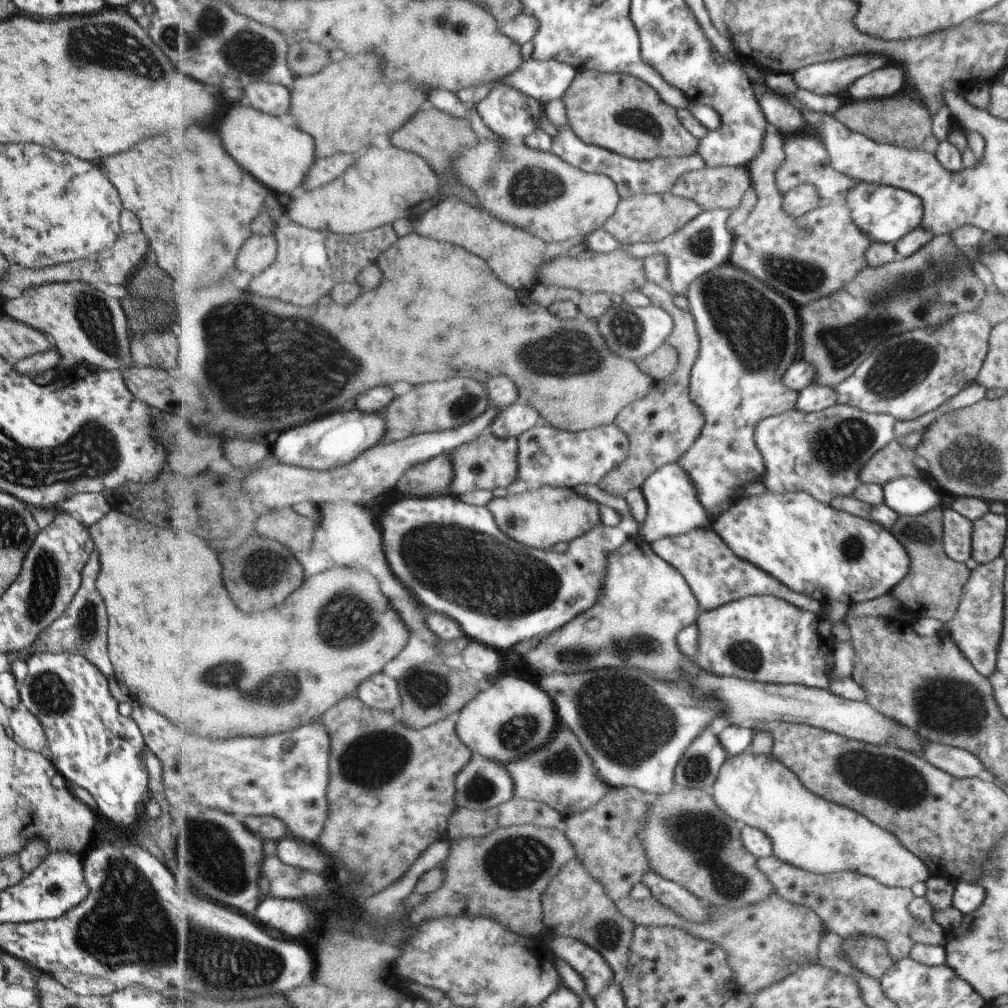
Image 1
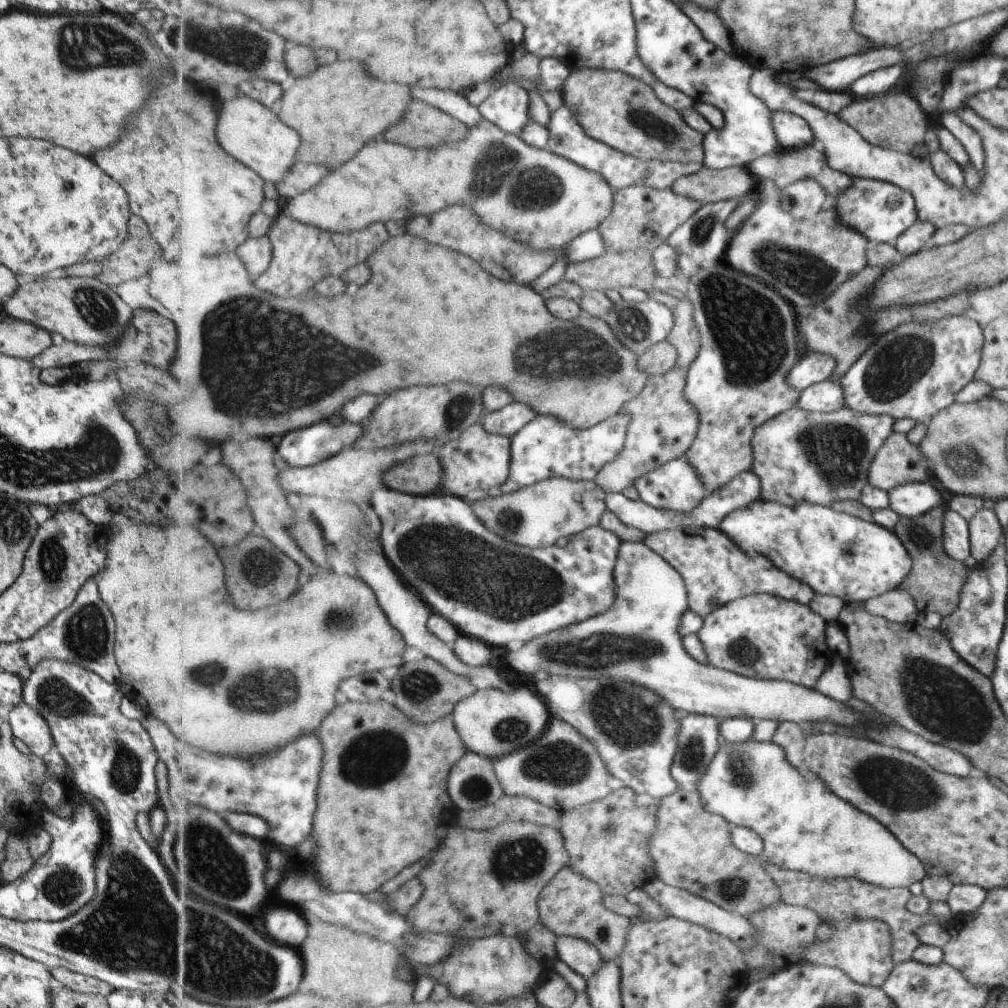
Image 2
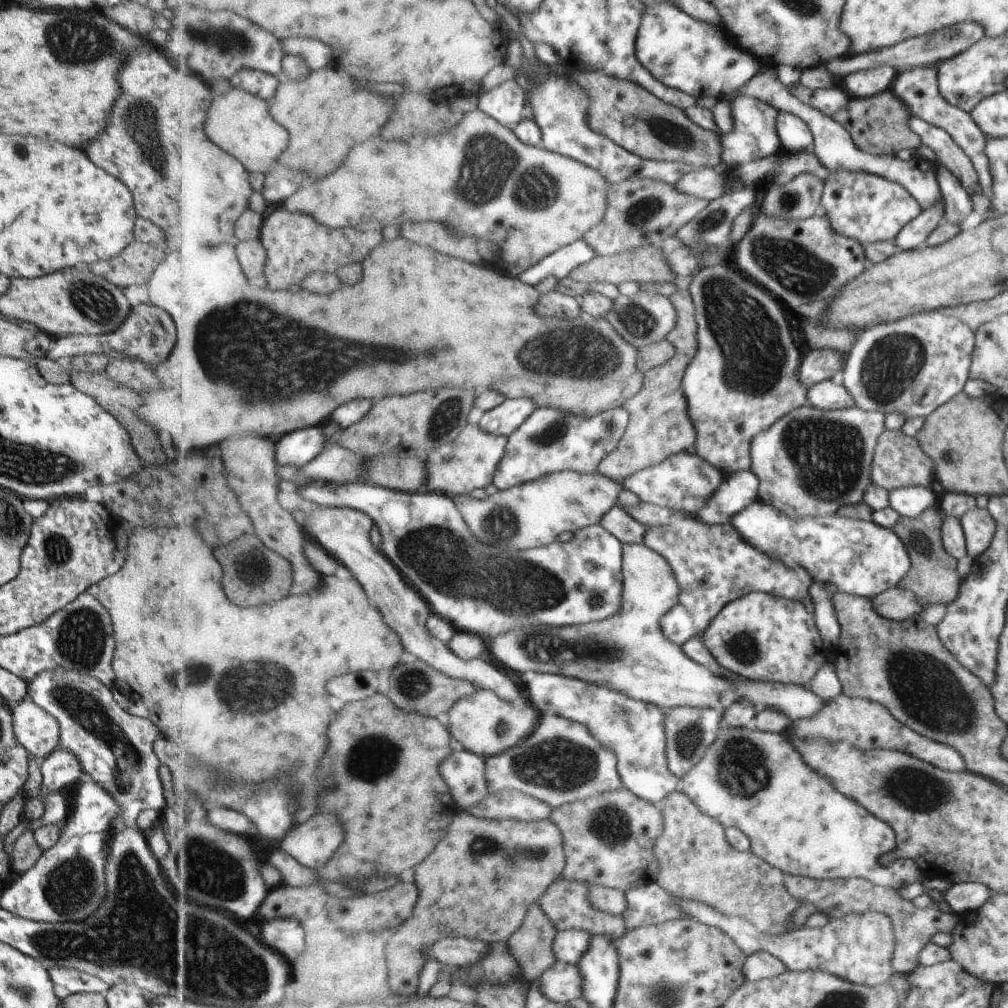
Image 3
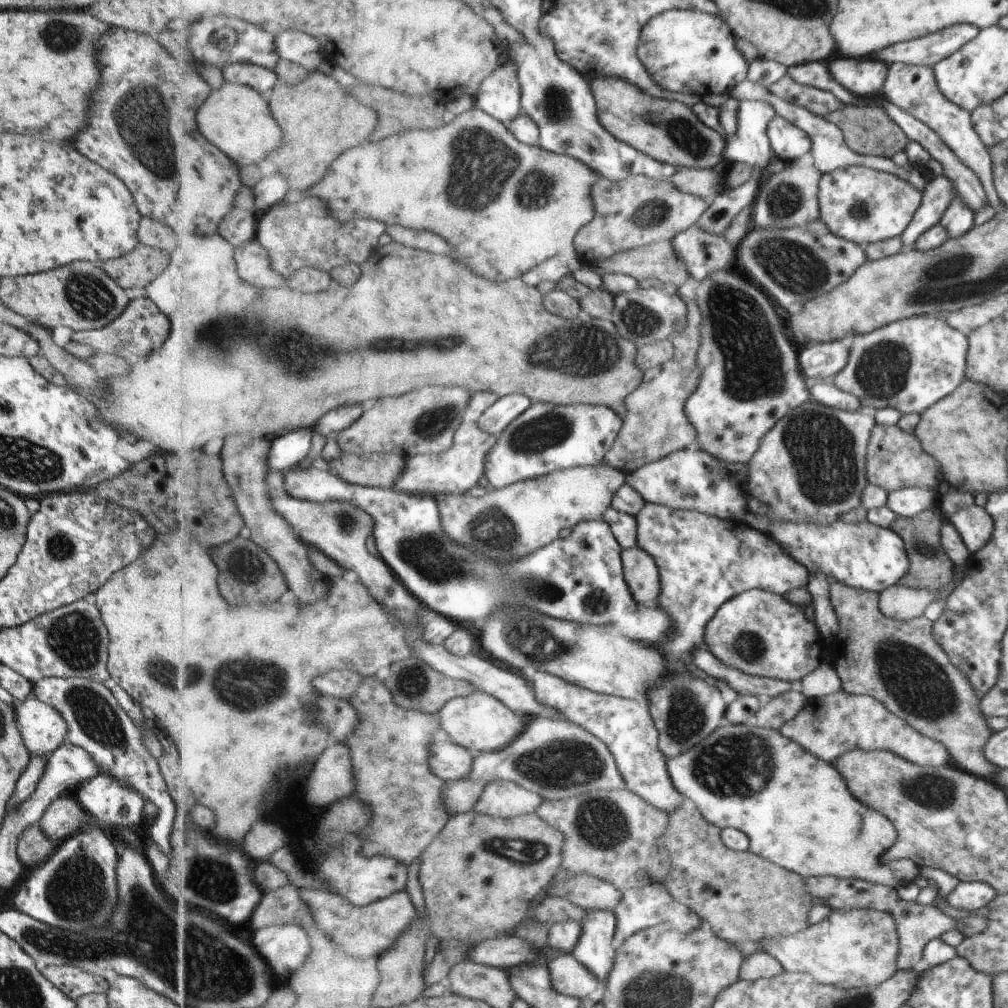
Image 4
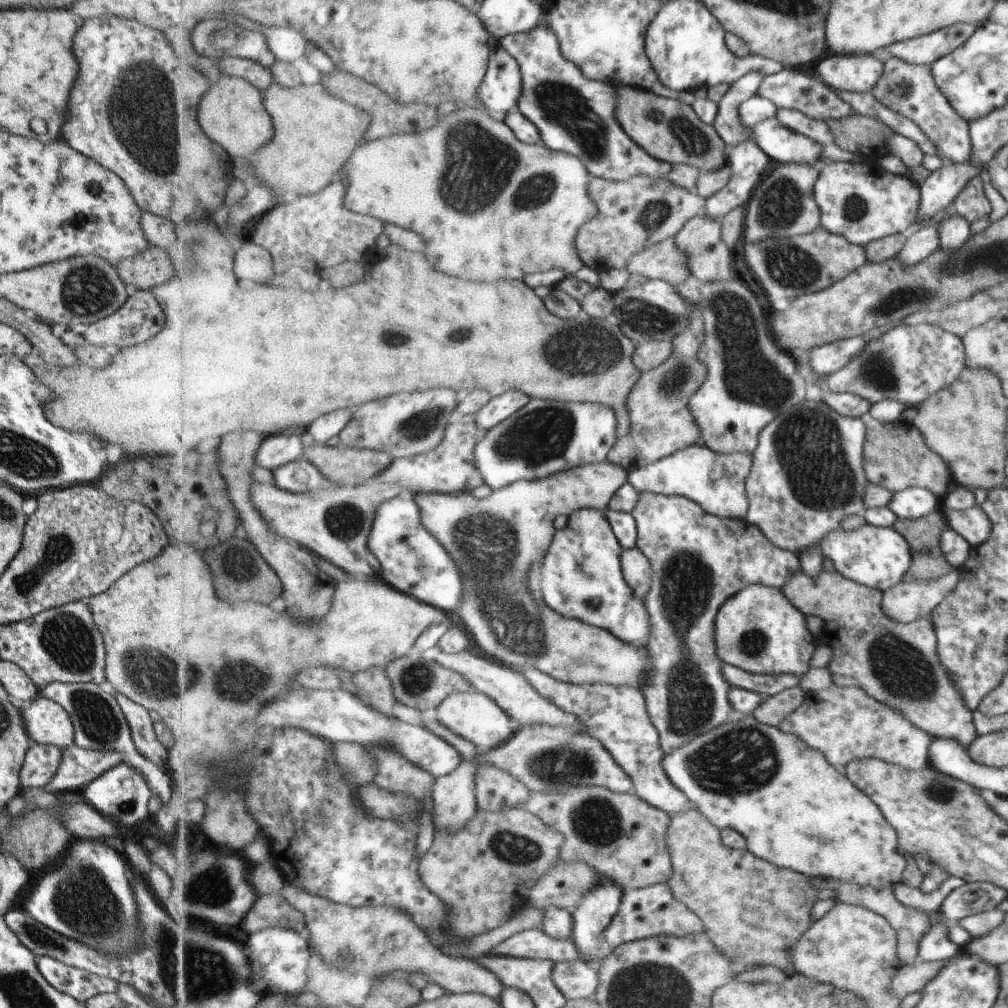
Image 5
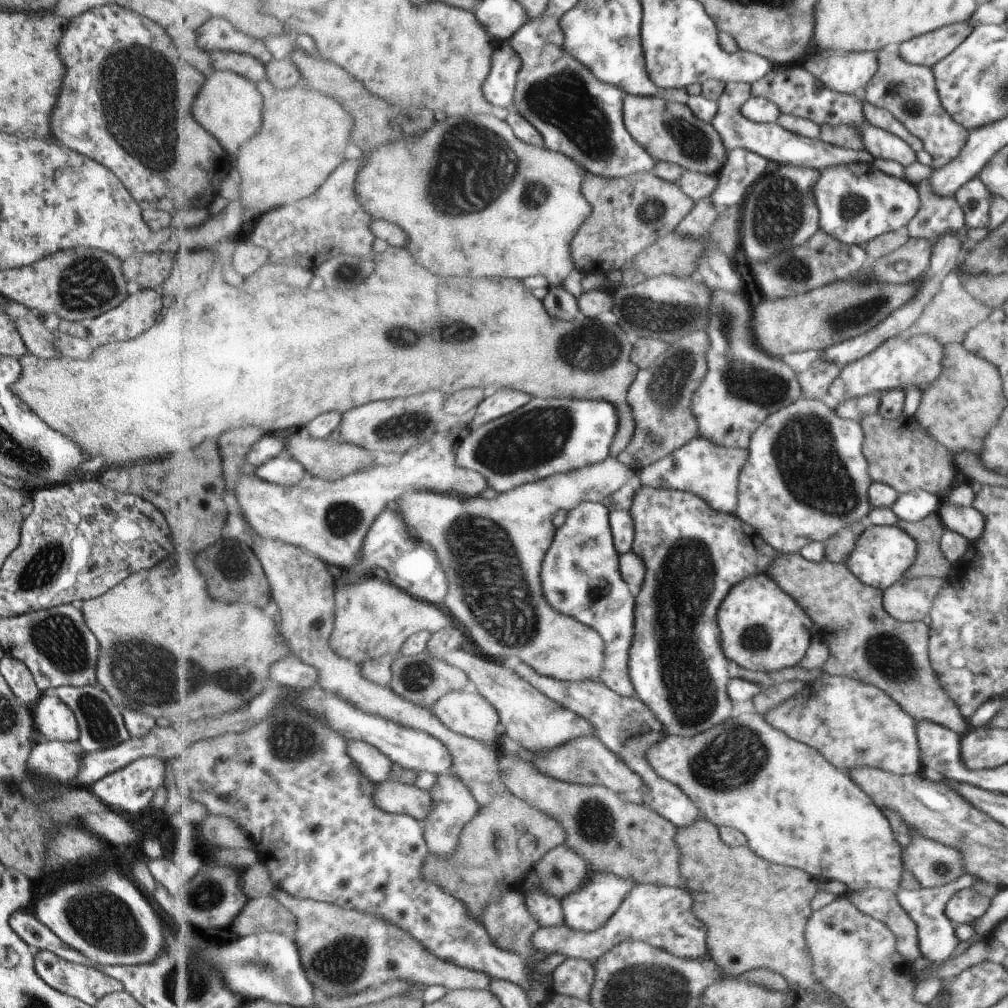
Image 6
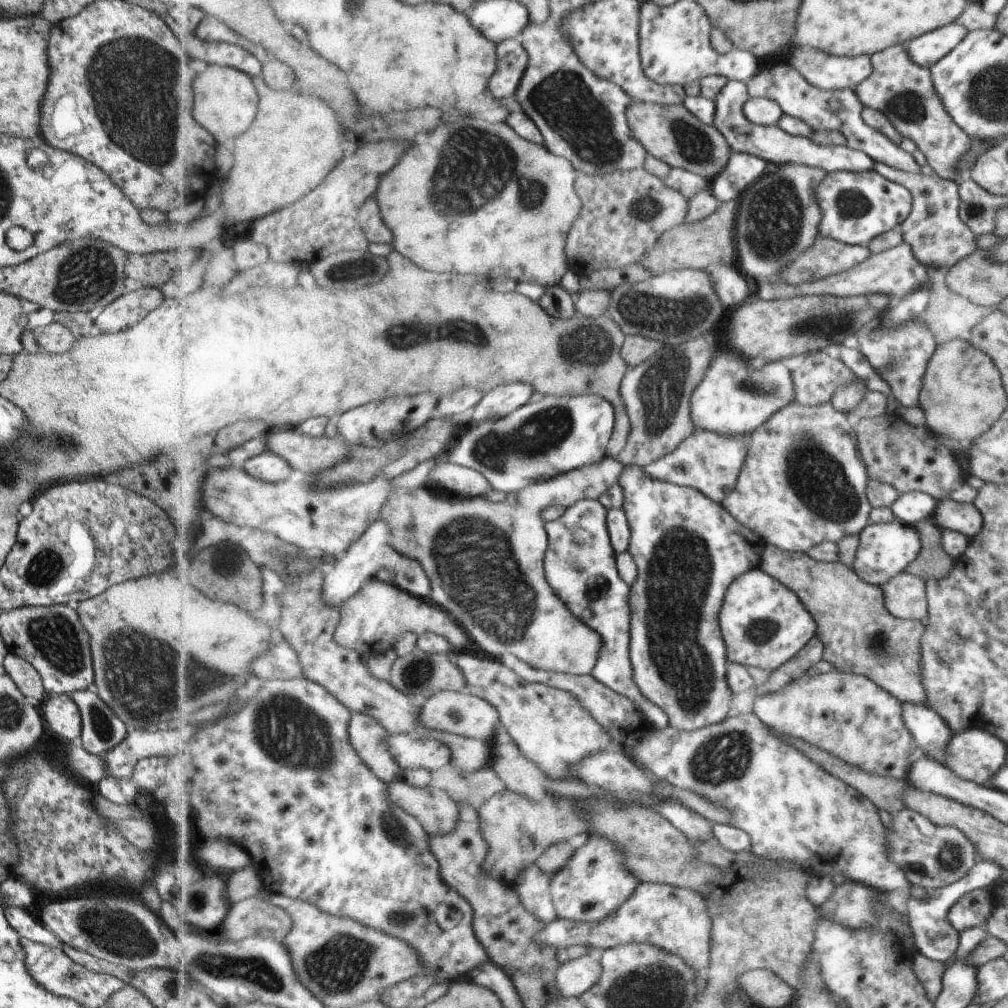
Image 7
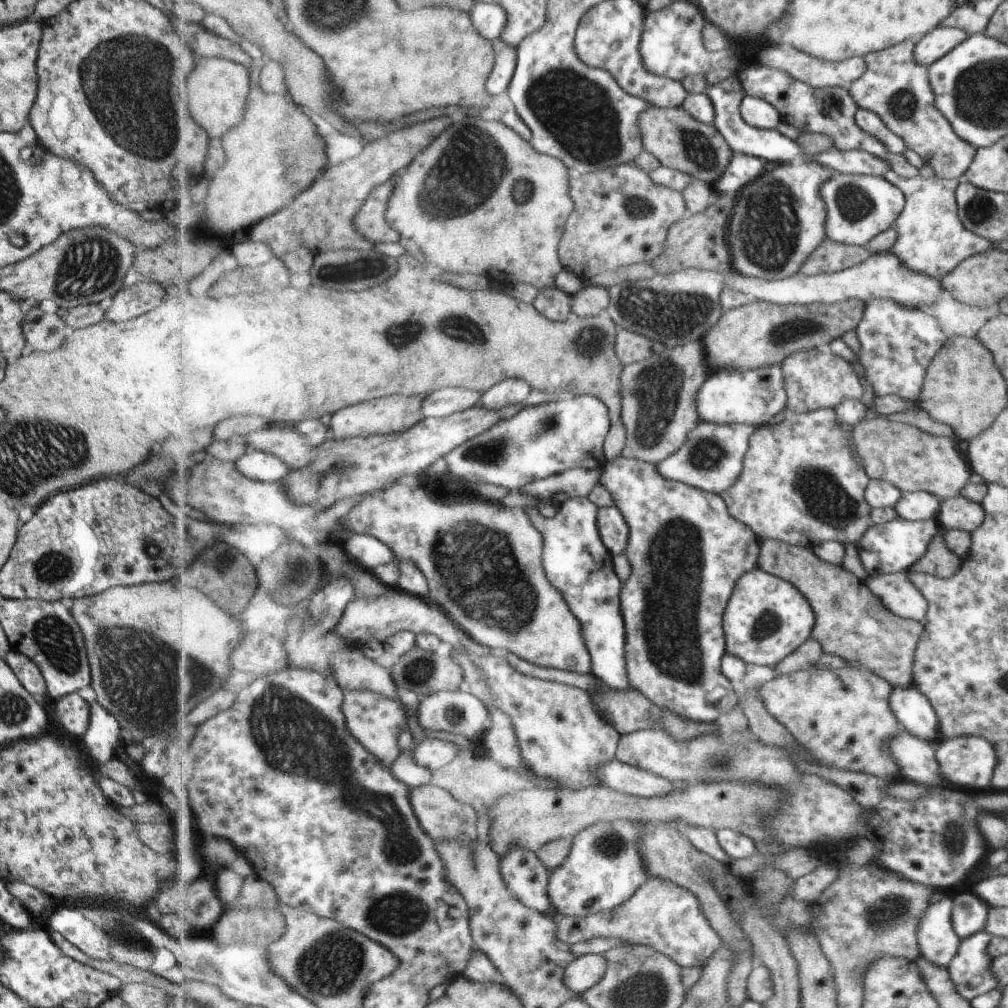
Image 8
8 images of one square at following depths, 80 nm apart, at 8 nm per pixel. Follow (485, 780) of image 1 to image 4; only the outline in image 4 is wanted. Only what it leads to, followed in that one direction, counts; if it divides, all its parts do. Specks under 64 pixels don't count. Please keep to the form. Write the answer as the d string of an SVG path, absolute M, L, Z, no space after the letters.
M447 743L433 745L430 750L430 768L438 777L452 781L464 777L472 765L472 752L464 746Z

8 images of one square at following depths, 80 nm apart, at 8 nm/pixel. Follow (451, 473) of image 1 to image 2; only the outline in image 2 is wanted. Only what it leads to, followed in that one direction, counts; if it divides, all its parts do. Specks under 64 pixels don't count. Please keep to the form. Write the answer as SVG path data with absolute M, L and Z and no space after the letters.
M433 452L415 457L413 462L403 466L393 465L384 474L384 482L391 489L409 492L409 494L433 494L439 488L441 472L438 458Z

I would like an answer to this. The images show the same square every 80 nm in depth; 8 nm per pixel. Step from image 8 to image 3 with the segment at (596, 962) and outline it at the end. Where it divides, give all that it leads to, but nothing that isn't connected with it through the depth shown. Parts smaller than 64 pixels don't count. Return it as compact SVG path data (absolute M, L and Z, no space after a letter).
M555 961L538 980L540 991L552 1001L571 1001L584 996L584 976L577 963Z

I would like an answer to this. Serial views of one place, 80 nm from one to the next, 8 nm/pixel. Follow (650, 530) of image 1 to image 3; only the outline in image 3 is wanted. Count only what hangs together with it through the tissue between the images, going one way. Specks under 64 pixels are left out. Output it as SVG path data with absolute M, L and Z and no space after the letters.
M682 452L670 456L663 463L644 468L624 482L624 488L630 490L643 502L683 512L695 513L702 509L708 500L716 493L729 472L718 469L697 452Z

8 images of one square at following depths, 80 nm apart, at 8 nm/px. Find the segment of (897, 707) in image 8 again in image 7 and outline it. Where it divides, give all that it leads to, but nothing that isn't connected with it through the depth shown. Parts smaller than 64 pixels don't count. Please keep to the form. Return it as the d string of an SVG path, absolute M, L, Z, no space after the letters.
M904 704L902 710L915 750L943 764L951 740L949 726L925 704Z

